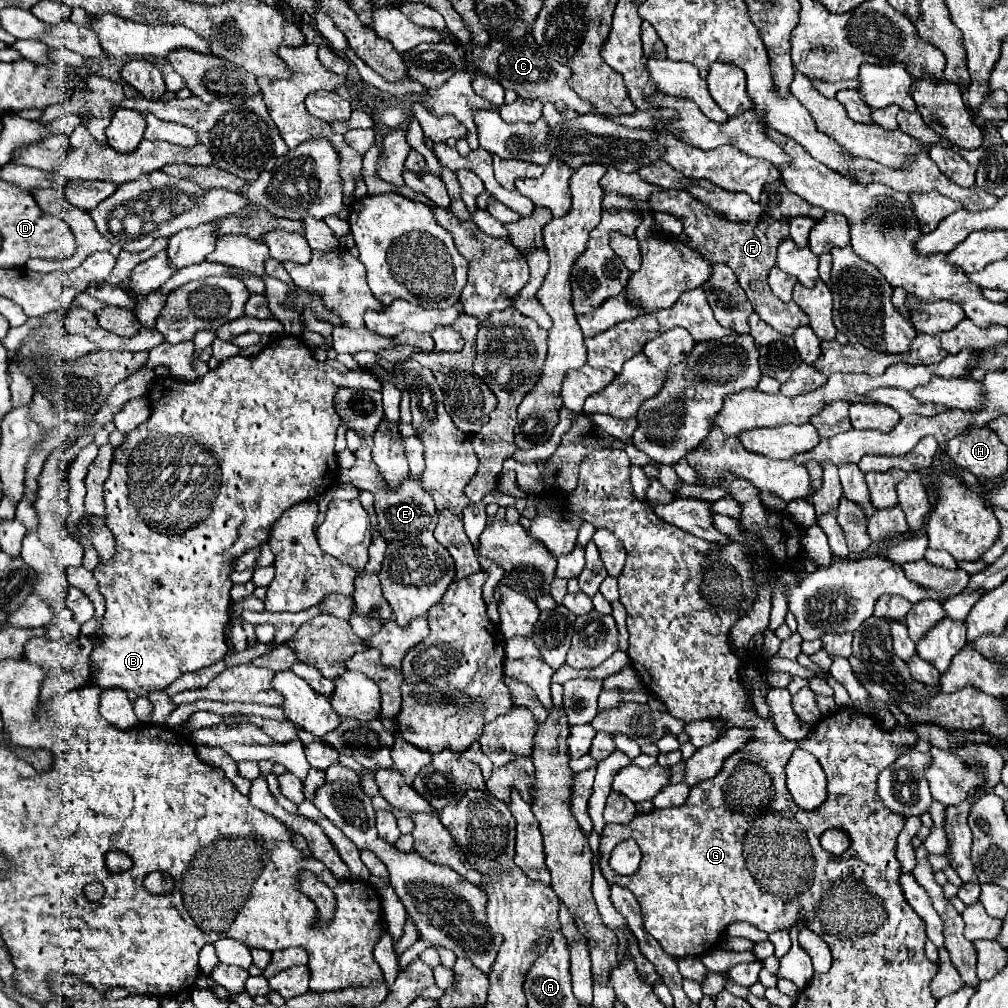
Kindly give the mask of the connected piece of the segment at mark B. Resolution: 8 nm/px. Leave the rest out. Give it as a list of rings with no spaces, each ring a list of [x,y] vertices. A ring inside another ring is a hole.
[[[280,337],[270,341],[260,353],[252,357],[236,355],[230,359],[224,359],[218,369],[208,371],[198,381],[178,381],[172,377],[156,377],[154,385],[150,387],[148,401],[152,407],[152,413],[148,421],[138,425],[134,431],[126,433],[126,439],[122,445],[114,449],[110,475],[104,483],[104,505],[106,505],[106,525],[112,531],[116,539],[116,553],[112,557],[112,563],[100,563],[94,569],[94,577],[98,581],[100,593],[106,601],[106,613],[102,619],[102,625],[94,631],[92,637],[96,637],[100,643],[94,645],[90,653],[90,669],[92,669],[92,681],[94,685],[102,689],[118,687],[124,691],[134,691],[138,697],[146,697],[150,691],[166,689],[172,681],[176,681],[180,675],[188,671],[198,671],[202,667],[210,667],[216,661],[220,661],[228,647],[224,643],[224,633],[230,625],[230,589],[232,581],[228,579],[232,571],[232,561],[242,555],[246,549],[258,547],[266,543],[266,537],[270,537],[270,525],[292,505],[302,503],[306,499],[314,499],[330,485],[336,483],[338,475],[338,463],[334,455],[334,437],[336,429],[340,425],[340,417],[334,411],[334,395],[340,387],[352,389],[368,389],[380,391],[382,383],[364,369],[348,369],[338,361],[318,361],[310,353],[308,345],[302,339],[296,337]]]

